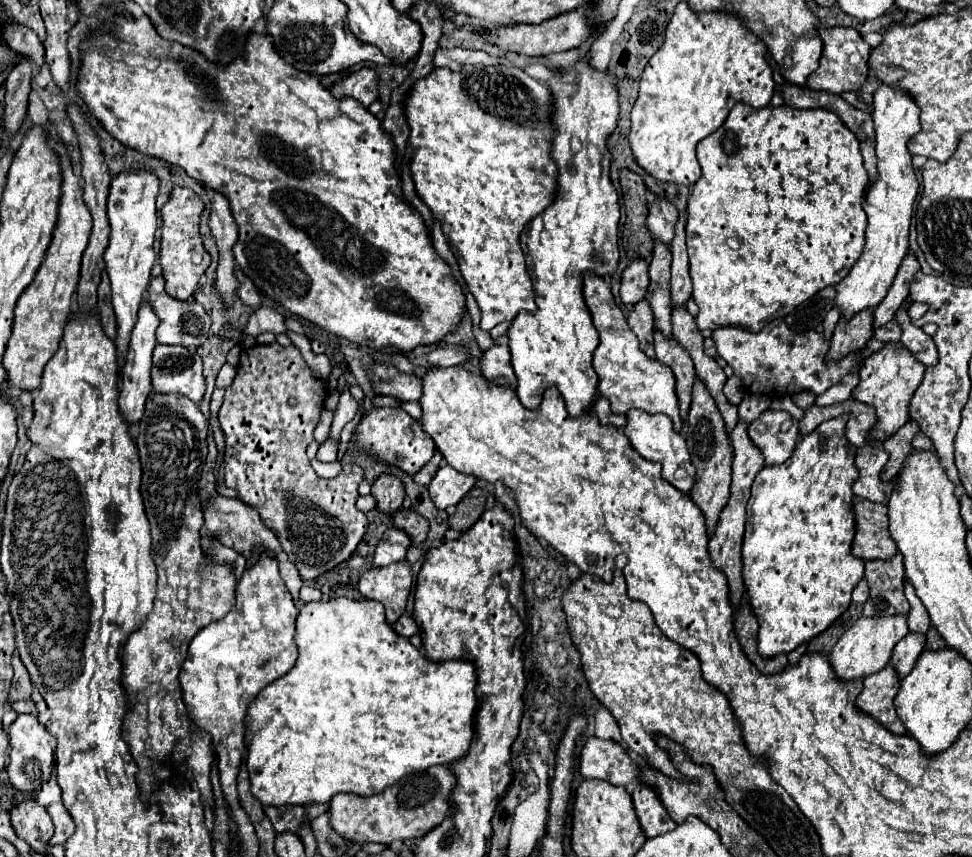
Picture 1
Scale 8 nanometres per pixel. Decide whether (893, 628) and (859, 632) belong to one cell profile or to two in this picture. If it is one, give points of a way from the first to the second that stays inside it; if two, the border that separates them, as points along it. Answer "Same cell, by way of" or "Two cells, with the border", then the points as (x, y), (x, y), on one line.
Same cell, by way of (873, 635)

